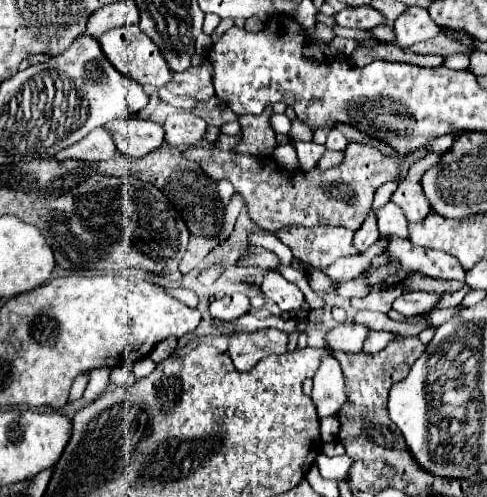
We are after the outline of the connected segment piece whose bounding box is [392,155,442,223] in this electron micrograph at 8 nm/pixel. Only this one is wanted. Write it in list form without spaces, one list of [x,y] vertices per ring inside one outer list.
[[[428,155],[420,161],[416,161],[410,167],[410,173],[408,173],[406,181],[402,181],[392,195],[392,203],[402,207],[404,215],[410,223],[416,223],[416,221],[424,219],[432,211],[432,207],[430,207],[430,203],[428,203],[428,199],[422,191],[420,181],[422,181],[424,171],[436,167],[436,163],[440,163],[440,159],[442,159],[442,155]]]

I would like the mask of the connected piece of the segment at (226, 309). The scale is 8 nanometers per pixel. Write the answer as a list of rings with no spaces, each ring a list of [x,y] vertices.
[[[232,293],[232,295],[226,295],[226,297],[210,303],[208,311],[216,319],[234,321],[240,315],[246,315],[250,311],[250,299],[244,293]]]

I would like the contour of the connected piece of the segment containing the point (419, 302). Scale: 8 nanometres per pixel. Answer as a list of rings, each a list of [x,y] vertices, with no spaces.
[[[416,291],[416,293],[402,293],[396,301],[394,301],[394,309],[404,315],[404,317],[412,317],[412,315],[424,315],[430,309],[436,307],[436,303],[440,301],[440,297],[432,295],[432,293],[424,293],[424,291]]]

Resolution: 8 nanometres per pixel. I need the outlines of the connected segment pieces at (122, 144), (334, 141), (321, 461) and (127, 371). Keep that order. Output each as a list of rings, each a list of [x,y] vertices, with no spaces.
[[[136,117],[128,121],[112,121],[106,129],[114,135],[118,151],[128,157],[144,157],[156,151],[164,141],[162,125]]]
[[[332,129],[328,133],[328,139],[326,139],[324,145],[326,145],[328,151],[344,151],[346,145],[348,145],[348,141],[346,141],[346,137],[338,129]]]
[[[320,453],[318,459],[316,459],[316,467],[318,467],[320,475],[322,475],[324,479],[332,479],[332,481],[338,481],[338,479],[348,477],[350,465],[352,465],[352,459],[348,459],[348,455],[328,457],[328,455]]]
[[[114,367],[110,369],[110,383],[112,385],[132,385],[134,383],[134,373],[132,367]]]

